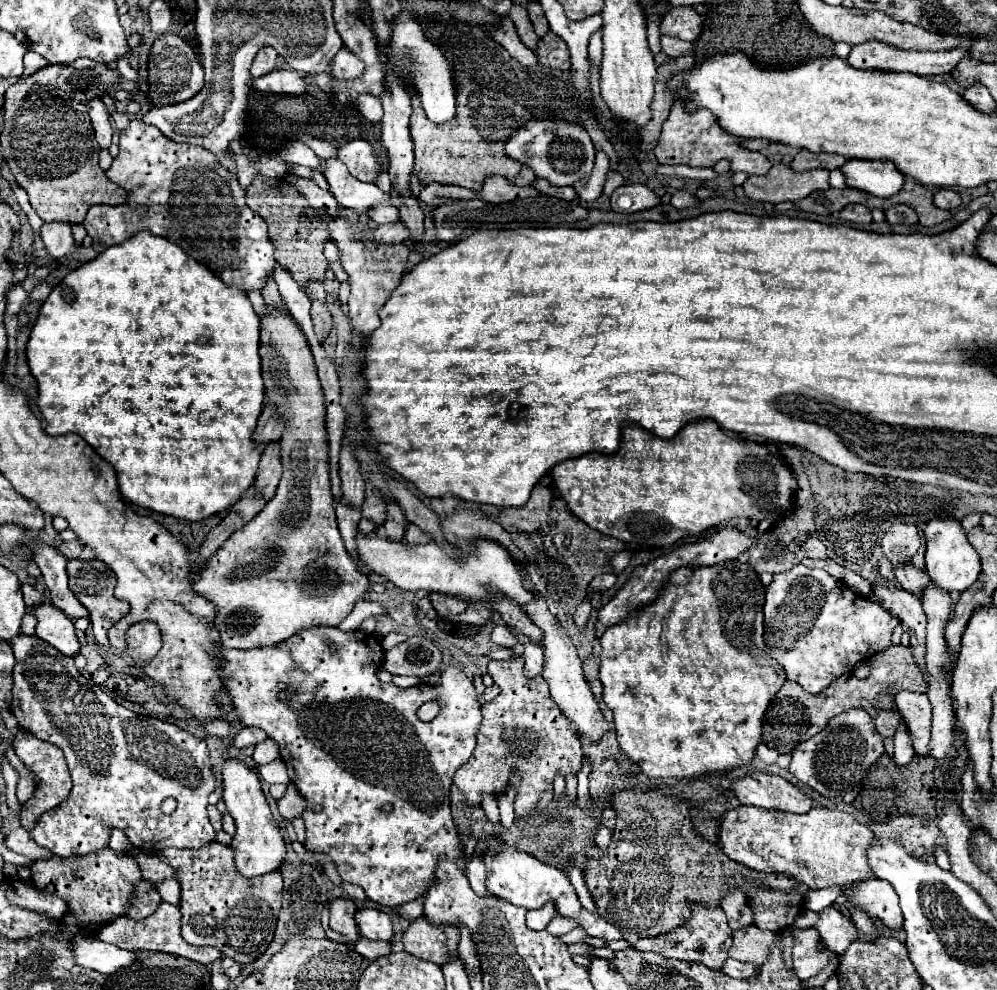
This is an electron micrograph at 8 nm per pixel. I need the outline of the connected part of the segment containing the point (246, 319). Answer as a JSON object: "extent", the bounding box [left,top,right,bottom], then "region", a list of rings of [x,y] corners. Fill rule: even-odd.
{"extent":[27,232,265,520],"region":[[[139,232],[125,244],[107,248],[95,260],[79,266],[69,276],[65,276],[63,282],[53,288],[53,292],[41,306],[39,318],[31,330],[31,338],[27,344],[27,364],[39,384],[37,404],[47,422],[45,432],[51,436],[69,434],[69,432],[79,434],[89,446],[93,446],[93,450],[103,460],[109,460],[109,464],[113,464],[121,494],[137,506],[185,520],[203,520],[207,516],[219,514],[231,508],[237,500],[241,500],[247,494],[247,490],[253,486],[257,476],[257,466],[265,448],[263,444],[251,440],[265,398],[265,384],[261,378],[261,356],[259,356],[259,326],[261,318],[253,312],[253,306],[245,292],[237,292],[237,288],[221,284],[217,276],[213,276],[203,264],[193,262],[173,242],[155,236],[151,232]],[[201,336],[205,338],[203,344],[199,342]]]}

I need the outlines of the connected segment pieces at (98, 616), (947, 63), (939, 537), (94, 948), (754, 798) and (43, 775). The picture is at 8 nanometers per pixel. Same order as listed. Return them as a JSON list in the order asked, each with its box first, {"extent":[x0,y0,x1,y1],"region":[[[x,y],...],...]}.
[{"extent":[67,560,129,646],"region":[[[69,560],[67,562],[67,572],[69,572],[69,588],[75,594],[75,598],[89,610],[89,618],[91,618],[91,626],[93,626],[93,634],[97,638],[99,644],[109,646],[107,640],[107,628],[121,620],[127,612],[129,612],[129,604],[125,604],[123,600],[117,600],[113,596],[113,588],[115,588],[115,574],[99,560]]]},{"extent":[849,42,969,76],"region":[[[867,42],[867,44],[859,44],[853,46],[851,54],[849,54],[849,64],[853,68],[877,68],[877,70],[891,70],[891,72],[911,72],[911,74],[921,74],[921,76],[935,76],[935,74],[947,74],[953,72],[953,68],[969,54],[967,48],[957,46],[951,50],[939,50],[939,52],[919,52],[919,50],[897,50],[897,48],[889,48],[885,44],[879,42]]]},{"extent":[925,520,981,594],"region":[[[929,520],[925,528],[925,538],[927,538],[927,552],[925,552],[925,562],[927,562],[927,576],[945,592],[949,594],[961,594],[965,592],[979,576],[981,564],[977,552],[973,552],[973,546],[967,544],[967,536],[961,530],[961,524],[957,520]]]},{"extent":[75,938,137,974],"region":[[[75,938],[75,960],[83,968],[115,974],[121,968],[133,966],[137,962],[137,954],[101,942],[99,938]]]},{"extent":[733,772,813,814],"region":[[[753,772],[749,776],[743,776],[733,784],[733,792],[745,806],[795,814],[805,814],[813,808],[809,796],[805,796],[797,786],[775,774]]]},{"extent":[13,730,71,830],"region":[[[19,730],[15,740],[13,740],[13,748],[15,748],[15,754],[25,762],[25,766],[39,776],[39,786],[37,786],[33,798],[29,802],[25,802],[23,810],[21,810],[21,826],[29,830],[35,824],[37,816],[41,816],[43,812],[47,812],[53,806],[59,806],[61,802],[65,802],[69,798],[71,776],[69,776],[63,752],[51,742],[43,742],[39,738],[35,738],[33,734],[29,734],[25,730]]]}]

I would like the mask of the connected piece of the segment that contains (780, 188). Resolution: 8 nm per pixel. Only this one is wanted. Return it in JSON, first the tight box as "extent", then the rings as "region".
{"extent":[743,164,829,202],"region":[[[775,164],[767,176],[749,176],[743,184],[743,190],[749,198],[761,202],[785,202],[801,200],[815,190],[829,188],[829,170],[817,168],[809,172],[793,172],[785,164]]]}

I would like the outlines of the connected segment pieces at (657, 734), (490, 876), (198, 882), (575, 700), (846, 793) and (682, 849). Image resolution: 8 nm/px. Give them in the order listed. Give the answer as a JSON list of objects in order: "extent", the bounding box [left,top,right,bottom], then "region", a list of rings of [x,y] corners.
[{"extent":[599,560,787,780],"region":[[[727,560],[723,564],[715,566],[701,566],[701,568],[689,568],[683,566],[671,574],[671,580],[667,588],[661,592],[661,596],[647,606],[643,612],[633,614],[621,624],[615,624],[601,636],[601,668],[599,668],[599,678],[603,684],[603,702],[605,706],[613,712],[613,722],[615,722],[615,732],[617,732],[617,742],[621,750],[639,764],[641,772],[649,778],[655,780],[665,780],[665,778],[677,778],[677,780],[691,780],[699,778],[703,774],[727,774],[737,766],[751,764],[755,758],[755,750],[761,744],[761,734],[763,734],[763,718],[767,712],[769,702],[775,698],[775,694],[781,690],[781,686],[787,682],[785,670],[781,670],[781,664],[769,654],[769,648],[765,646],[765,628],[763,628],[763,602],[765,602],[765,586],[759,580],[759,574],[743,560]]]},{"extent":[485,836,583,920],"region":[[[499,836],[491,838],[491,842],[489,842],[489,848],[485,852],[485,866],[487,866],[487,888],[497,898],[503,898],[525,910],[543,908],[545,904],[551,902],[551,904],[555,904],[557,916],[571,918],[571,920],[579,918],[583,906],[581,906],[569,878],[559,868],[543,864],[537,858],[525,854],[523,850],[501,842]]]},{"extent":[159,842,281,964],"region":[[[219,842],[207,844],[199,852],[167,848],[159,854],[183,882],[183,938],[195,946],[215,946],[239,964],[249,964],[261,956],[273,940],[277,914],[281,908],[281,872],[245,878],[237,872],[233,850]]]},{"extent":[525,596,611,742],"region":[[[541,596],[541,600],[537,600],[537,604],[529,604],[529,608],[525,608],[525,614],[529,614],[529,618],[543,632],[543,650],[545,650],[545,662],[547,662],[543,678],[547,680],[547,684],[551,688],[551,698],[561,708],[563,716],[573,724],[579,738],[585,738],[589,742],[599,742],[601,738],[605,738],[609,734],[611,724],[607,722],[607,718],[605,718],[605,714],[601,710],[601,704],[595,700],[595,696],[591,692],[591,686],[585,680],[581,660],[579,660],[577,650],[575,650],[573,642],[569,640],[565,628],[547,610],[547,604],[545,604],[543,596]]]},{"extent":[789,710,885,804],"region":[[[849,710],[847,714],[837,716],[837,720],[829,722],[817,736],[801,742],[793,750],[793,762],[789,766],[791,774],[835,804],[853,804],[861,792],[861,780],[885,754],[883,742],[877,740],[873,728],[875,724],[865,710]]]},{"extent":[585,790,745,944],"region":[[[657,790],[617,792],[613,798],[613,808],[617,812],[617,826],[607,852],[599,850],[597,846],[585,850],[585,856],[589,858],[585,884],[599,906],[599,914],[613,922],[629,944],[647,936],[669,934],[687,924],[693,904],[719,908],[723,896],[729,894],[729,886],[745,886],[745,866],[729,860],[715,844],[693,832],[687,802],[663,796]]]}]

